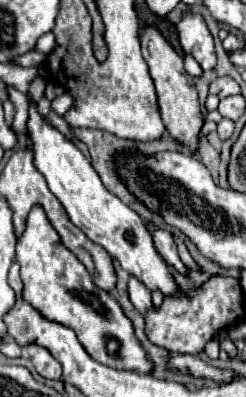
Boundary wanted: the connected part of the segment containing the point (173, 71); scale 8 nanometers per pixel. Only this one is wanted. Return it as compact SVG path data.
M155 26L139 28L139 40L141 40L141 48L145 48L145 62L155 82L155 92L157 92L157 102L159 102L163 124L175 140L179 140L187 150L193 150L197 146L199 128L203 124L193 78L185 72L181 56L171 48L171 44L161 36L161 32Z

